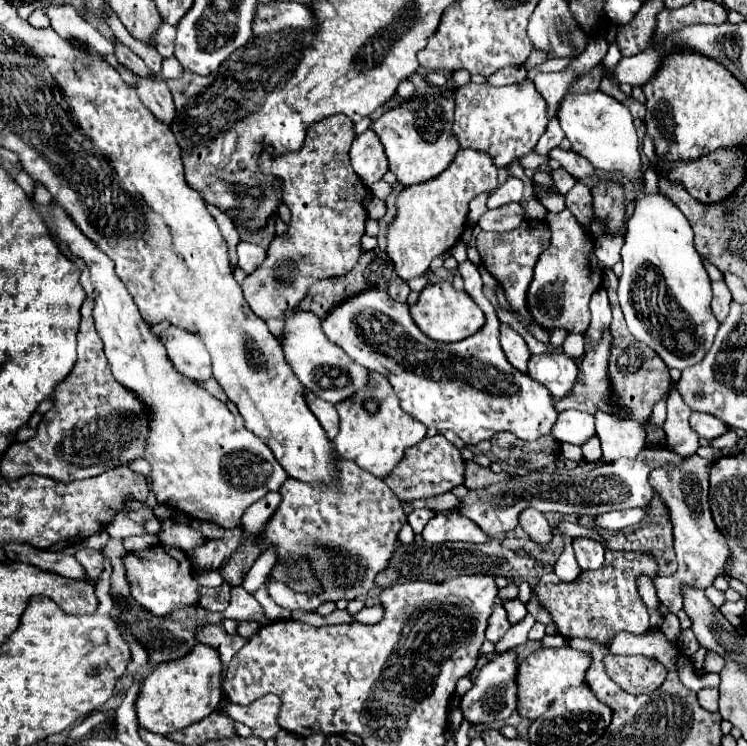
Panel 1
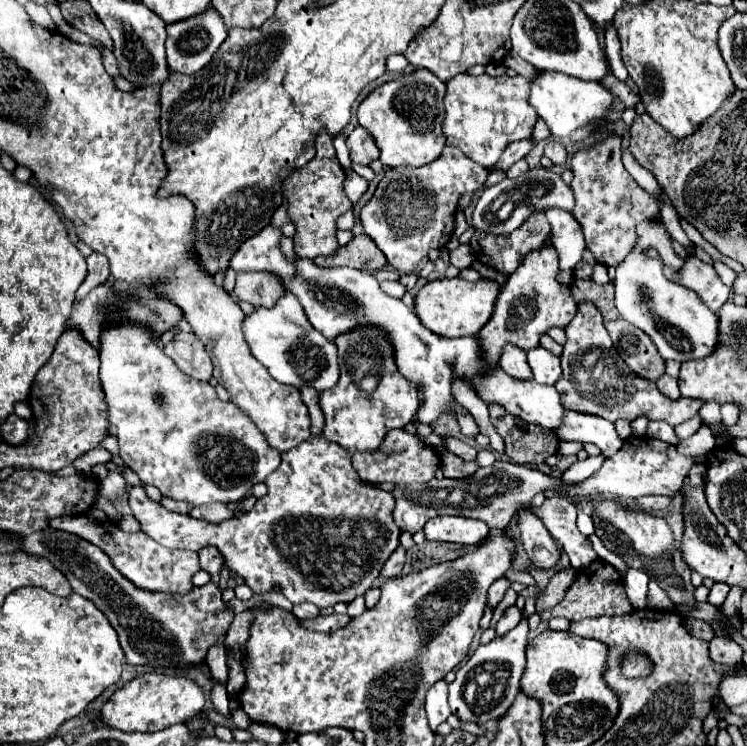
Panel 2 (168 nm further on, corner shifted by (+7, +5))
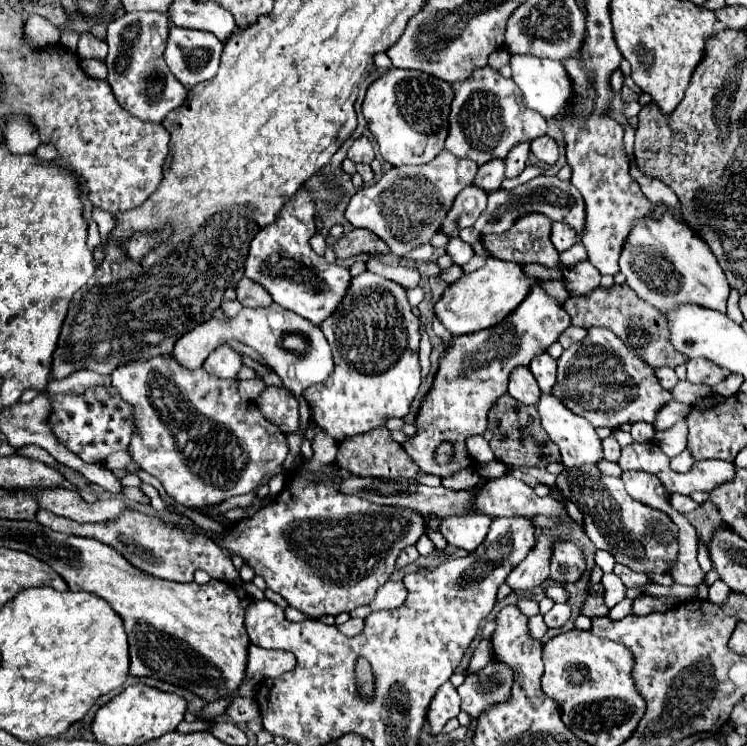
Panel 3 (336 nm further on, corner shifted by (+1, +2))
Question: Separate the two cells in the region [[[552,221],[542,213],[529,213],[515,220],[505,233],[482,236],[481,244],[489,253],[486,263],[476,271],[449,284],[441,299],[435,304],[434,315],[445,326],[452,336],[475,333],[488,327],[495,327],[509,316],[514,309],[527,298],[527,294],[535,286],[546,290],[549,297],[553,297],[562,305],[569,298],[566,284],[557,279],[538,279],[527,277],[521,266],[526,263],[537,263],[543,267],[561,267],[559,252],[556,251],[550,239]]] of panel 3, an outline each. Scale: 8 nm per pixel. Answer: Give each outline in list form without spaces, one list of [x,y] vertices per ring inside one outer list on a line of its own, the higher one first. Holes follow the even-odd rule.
[[[531,212],[518,217],[511,229],[505,233],[482,236],[480,242],[490,257],[501,261],[509,261],[520,266],[524,266],[526,263],[537,263],[547,268],[561,267],[559,252],[556,251],[550,239],[551,226],[552,221],[548,217],[542,213]]]
[[[488,256],[482,267],[467,275],[463,274],[461,279],[446,287],[441,299],[434,306],[434,315],[452,336],[475,333],[501,323],[519,307],[535,286],[546,290],[547,295],[555,298],[559,305],[563,306],[569,298],[564,282],[557,279],[548,281],[537,277],[527,277],[520,265]]]

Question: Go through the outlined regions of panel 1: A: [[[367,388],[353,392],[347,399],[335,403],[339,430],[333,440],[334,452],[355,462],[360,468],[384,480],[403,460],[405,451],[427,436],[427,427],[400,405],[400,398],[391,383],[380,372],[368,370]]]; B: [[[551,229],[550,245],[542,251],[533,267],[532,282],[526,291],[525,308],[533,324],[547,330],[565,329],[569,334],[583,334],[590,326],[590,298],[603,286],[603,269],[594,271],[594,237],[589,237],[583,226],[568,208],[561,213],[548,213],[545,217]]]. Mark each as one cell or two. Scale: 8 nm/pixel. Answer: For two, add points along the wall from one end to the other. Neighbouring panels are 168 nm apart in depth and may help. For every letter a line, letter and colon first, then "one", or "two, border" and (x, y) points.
A: one
B: one

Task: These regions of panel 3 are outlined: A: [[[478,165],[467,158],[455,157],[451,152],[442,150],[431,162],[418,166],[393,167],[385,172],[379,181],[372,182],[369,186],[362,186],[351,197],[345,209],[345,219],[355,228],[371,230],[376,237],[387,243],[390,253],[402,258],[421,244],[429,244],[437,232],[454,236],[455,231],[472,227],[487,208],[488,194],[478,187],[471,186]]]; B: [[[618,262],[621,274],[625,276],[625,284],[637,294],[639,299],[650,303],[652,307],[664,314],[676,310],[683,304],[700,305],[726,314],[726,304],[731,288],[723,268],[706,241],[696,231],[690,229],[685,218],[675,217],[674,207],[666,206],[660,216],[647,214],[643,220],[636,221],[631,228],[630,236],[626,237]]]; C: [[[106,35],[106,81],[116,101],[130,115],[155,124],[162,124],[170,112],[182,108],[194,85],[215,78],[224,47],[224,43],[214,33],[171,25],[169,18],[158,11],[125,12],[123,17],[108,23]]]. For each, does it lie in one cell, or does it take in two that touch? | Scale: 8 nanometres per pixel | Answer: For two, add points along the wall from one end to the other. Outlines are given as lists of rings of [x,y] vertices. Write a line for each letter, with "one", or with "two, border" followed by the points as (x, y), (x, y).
A: two, border (470, 186), (467, 185), (453, 199), (440, 221), (439, 231)
B: one
C: two, border (171, 25), (167, 31), (162, 59), (170, 72), (189, 90)

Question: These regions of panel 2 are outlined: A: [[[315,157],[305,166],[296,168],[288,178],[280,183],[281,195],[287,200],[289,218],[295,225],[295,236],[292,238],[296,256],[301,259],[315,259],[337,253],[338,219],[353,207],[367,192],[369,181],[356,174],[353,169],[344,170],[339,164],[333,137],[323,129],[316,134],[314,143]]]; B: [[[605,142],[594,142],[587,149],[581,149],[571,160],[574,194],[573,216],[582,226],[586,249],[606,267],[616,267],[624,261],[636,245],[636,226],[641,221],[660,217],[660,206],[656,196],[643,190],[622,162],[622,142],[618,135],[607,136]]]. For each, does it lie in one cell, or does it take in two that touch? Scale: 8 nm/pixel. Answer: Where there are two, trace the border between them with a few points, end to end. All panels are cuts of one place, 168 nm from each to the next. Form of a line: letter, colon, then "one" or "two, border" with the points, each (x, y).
A: two, border (346, 170), (343, 189), (352, 207)
B: one

